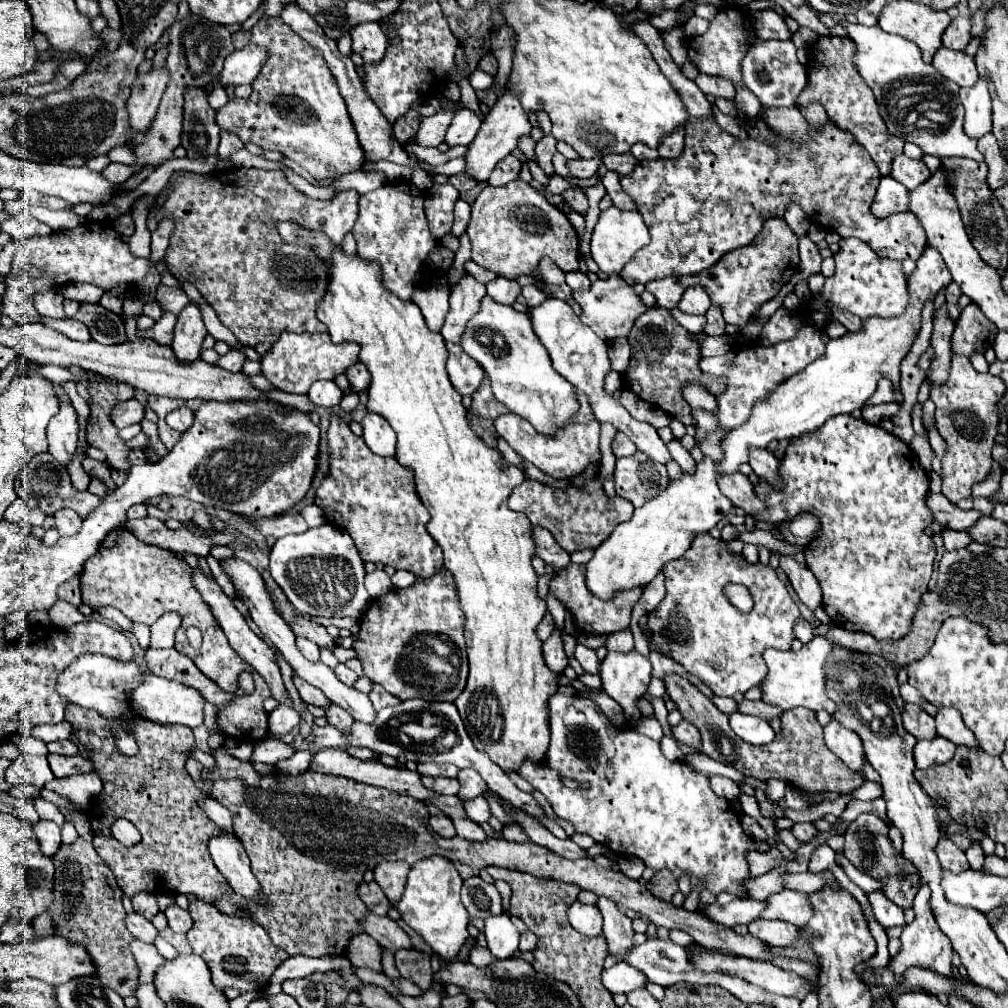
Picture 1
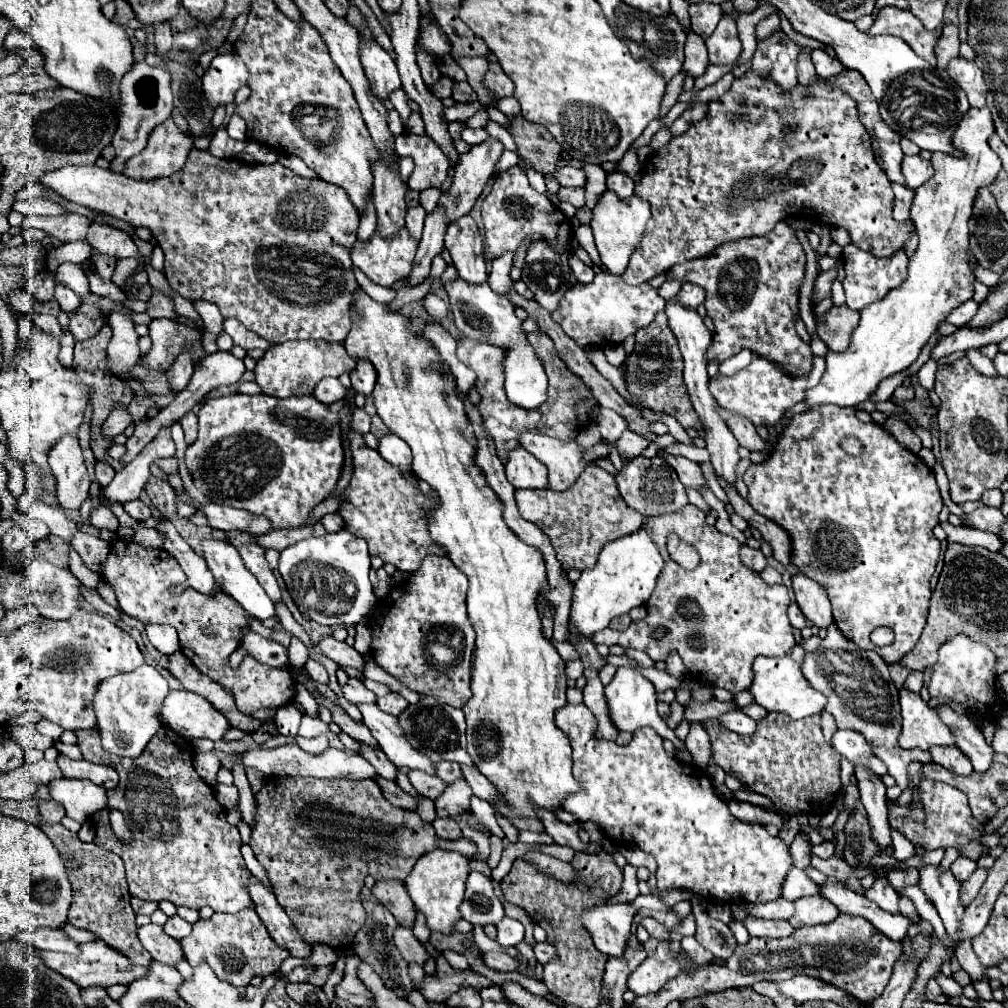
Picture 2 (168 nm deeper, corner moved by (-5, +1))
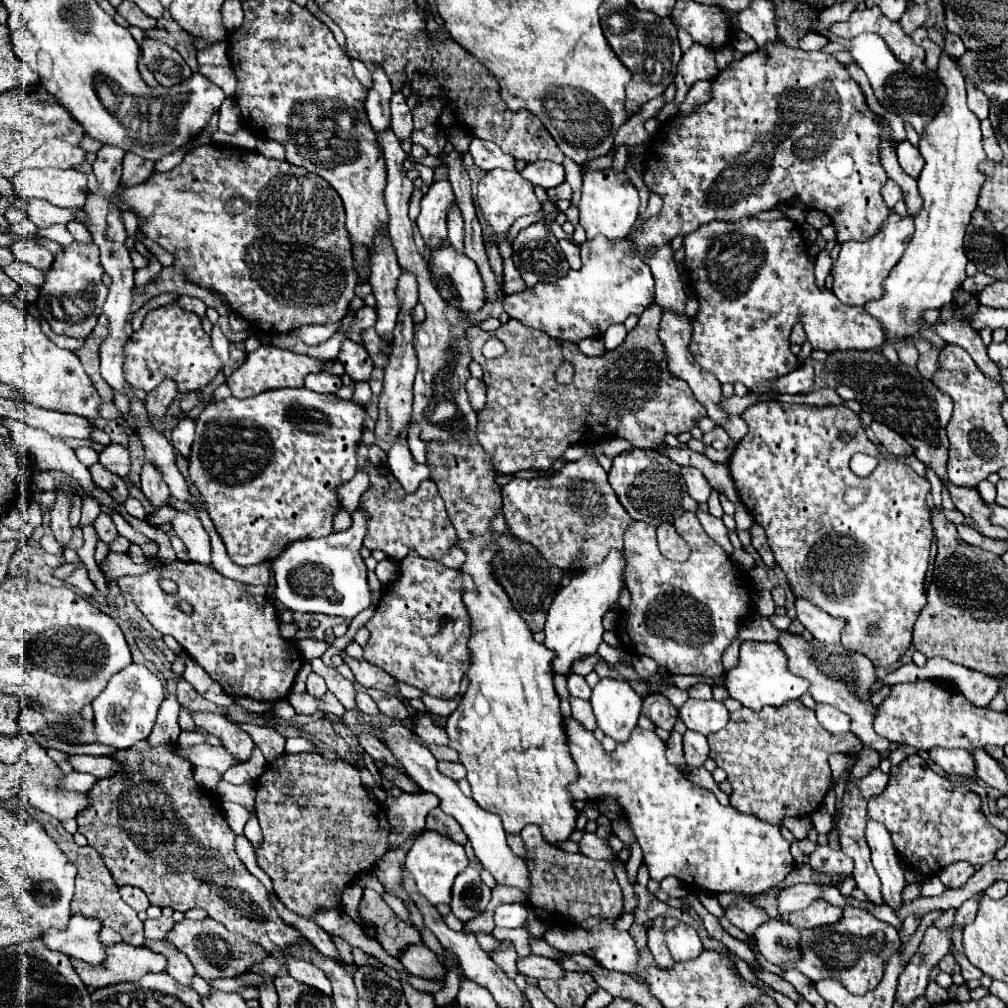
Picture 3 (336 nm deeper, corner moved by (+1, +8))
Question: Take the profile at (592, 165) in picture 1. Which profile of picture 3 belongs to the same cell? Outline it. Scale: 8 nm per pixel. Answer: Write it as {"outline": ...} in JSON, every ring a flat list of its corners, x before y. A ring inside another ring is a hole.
{"outline":[[533,161,527,163,527,167,521,171,521,177,543,189,553,189,565,181,565,171,563,165,551,161]]}

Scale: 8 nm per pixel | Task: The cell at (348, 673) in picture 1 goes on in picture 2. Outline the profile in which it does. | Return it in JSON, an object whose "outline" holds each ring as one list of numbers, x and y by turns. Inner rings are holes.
{"outline":[[349,678,349,682,343,686,343,694,349,702,359,704,359,702,375,702,375,694,363,686,359,678]]}

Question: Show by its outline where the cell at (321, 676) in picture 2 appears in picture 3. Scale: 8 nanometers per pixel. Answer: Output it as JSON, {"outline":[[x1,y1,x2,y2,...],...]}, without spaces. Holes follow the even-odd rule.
{"outline":[[311,673,309,679,307,679,307,693,309,693,311,697,315,697,315,699,323,699,323,695,327,693,325,681,323,681,319,675]]}

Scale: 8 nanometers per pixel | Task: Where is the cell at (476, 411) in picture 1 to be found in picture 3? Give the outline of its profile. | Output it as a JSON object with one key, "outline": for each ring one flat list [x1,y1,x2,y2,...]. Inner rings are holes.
{"outline":[[651,303,645,313,641,313,641,319,633,331,627,333,627,339,613,351,605,351,599,357,587,357,579,351,575,343,561,343,553,341,545,333,537,333,533,329,525,329,519,321,507,321,497,331,487,333,479,327,469,329,469,341,471,341,471,353,473,361,477,361,483,371,483,383,487,385,487,403,477,413,477,439,483,445,483,449,493,457,495,469,503,475,513,475,521,469,549,469,561,451,565,451,573,443,589,443,591,439,613,435,617,439,629,441,633,447,645,447,645,449,659,449,665,445,665,435,673,433,679,435,683,431,691,431,697,427,699,419,705,417,705,407,693,397,693,391,683,381,677,381,669,377,669,371,665,369,665,355,661,351,661,341,657,337,661,321,661,307,657,303],[495,335,503,345,505,353,495,359,485,359,481,353,483,343],[561,361,569,361,575,367,575,377,571,385,557,385,555,371,561,365]]}

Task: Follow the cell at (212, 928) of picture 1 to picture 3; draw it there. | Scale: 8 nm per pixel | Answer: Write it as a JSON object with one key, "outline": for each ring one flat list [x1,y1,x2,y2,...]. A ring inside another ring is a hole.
{"outline":[[207,917,205,921,183,919,173,925,173,929,165,935,165,939,189,957,197,975,203,977,205,981,211,981,217,977,239,977,241,973,249,971,255,963,259,963,263,955,267,955,261,947,251,945,251,941,245,941,235,933,227,933,227,929,221,923,213,921,211,917]]}

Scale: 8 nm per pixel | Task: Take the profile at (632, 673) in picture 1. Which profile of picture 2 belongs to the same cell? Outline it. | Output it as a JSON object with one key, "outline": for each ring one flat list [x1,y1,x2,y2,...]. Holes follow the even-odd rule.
{"outline":[[619,666,615,672,615,678,605,686,605,696,609,702,609,710,611,710,611,718,617,726,617,730,621,732,635,732,639,728,653,728,659,736,675,742,677,736,673,734,673,730,669,730,663,722,663,718,657,712,657,692,651,680,647,680,639,668,633,666]]}

